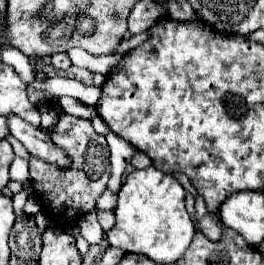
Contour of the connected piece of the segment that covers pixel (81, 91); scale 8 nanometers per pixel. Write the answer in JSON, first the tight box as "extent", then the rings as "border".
{"extent":[27,76,101,106],"border":[[[55,76],[55,78],[45,78],[45,80],[35,78],[27,90],[29,90],[29,100],[35,106],[49,102],[49,100],[57,100],[61,96],[71,96],[89,106],[95,106],[97,98],[101,96],[101,86],[93,86],[93,84],[85,86],[85,84],[81,84],[73,78],[65,78],[65,76]]]}

